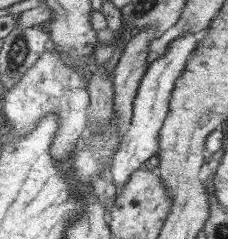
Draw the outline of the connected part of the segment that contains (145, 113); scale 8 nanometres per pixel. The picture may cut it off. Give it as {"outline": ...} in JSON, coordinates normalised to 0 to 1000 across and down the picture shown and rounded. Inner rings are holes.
{"outline":[[[816,138],[763,163],[728,226],[697,234],[618,326],[588,427],[570,527],[553,536],[531,577],[522,623],[496,644],[482,678],[482,728],[504,762],[518,808],[557,770],[570,732],[636,690],[649,665],[689,644],[693,573],[719,498],[741,464],[741,435],[768,343],[811,293],[811,276],[882,163],[882,138]]]}

